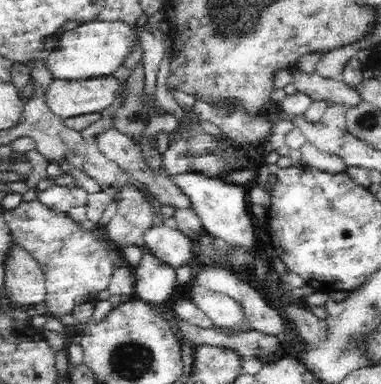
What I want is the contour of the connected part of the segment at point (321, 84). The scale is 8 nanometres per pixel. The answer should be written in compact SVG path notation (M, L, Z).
M294 67L290 72L293 74L297 91L308 95L313 100L331 100L348 108L355 107L364 100L358 89L341 79L326 79L317 73L303 73L298 67Z

